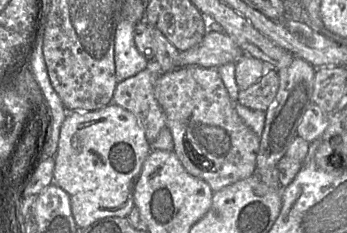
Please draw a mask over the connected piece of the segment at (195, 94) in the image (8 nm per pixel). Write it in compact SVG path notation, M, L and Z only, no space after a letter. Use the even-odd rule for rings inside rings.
M186 65L163 73L155 81L154 95L164 112L166 126L171 131L173 151L189 174L207 182L213 192L256 174L260 137L237 114L238 102L230 98L217 68Z

